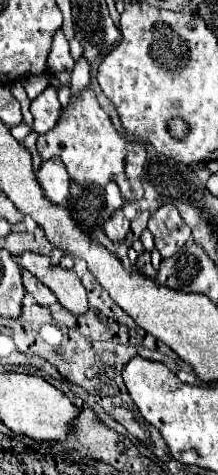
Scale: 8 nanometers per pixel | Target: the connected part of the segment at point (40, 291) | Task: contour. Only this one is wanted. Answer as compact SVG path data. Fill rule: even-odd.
M25 269L21 271L23 273L23 285L25 285L25 291L29 293L29 295L33 295L33 299L39 303L39 305L45 305L45 307L49 307L49 305L55 305L57 303L57 297L41 283L41 281L37 281L33 275L29 275Z

